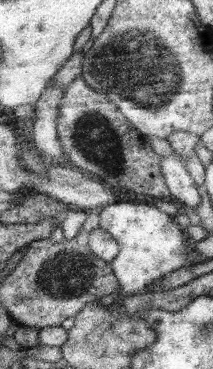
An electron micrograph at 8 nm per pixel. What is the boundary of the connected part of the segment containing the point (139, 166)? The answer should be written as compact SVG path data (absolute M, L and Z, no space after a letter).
M82 75L66 87L60 99L57 120L60 143L71 167L80 168L88 174L104 180L114 190L132 190L150 196L171 196L162 172L163 158L158 156L150 141L142 138L129 118L110 100L107 94L94 90Z

